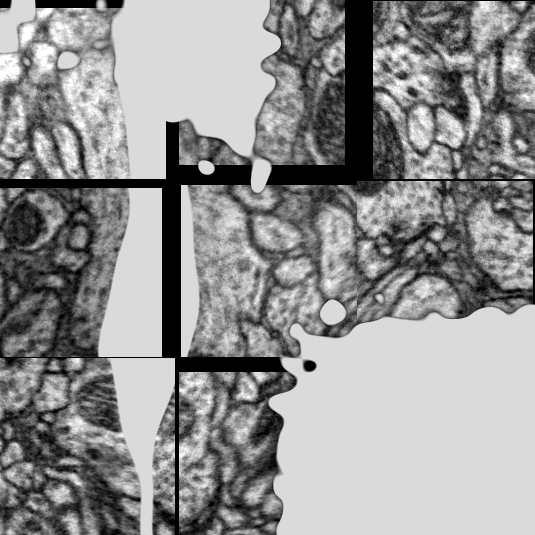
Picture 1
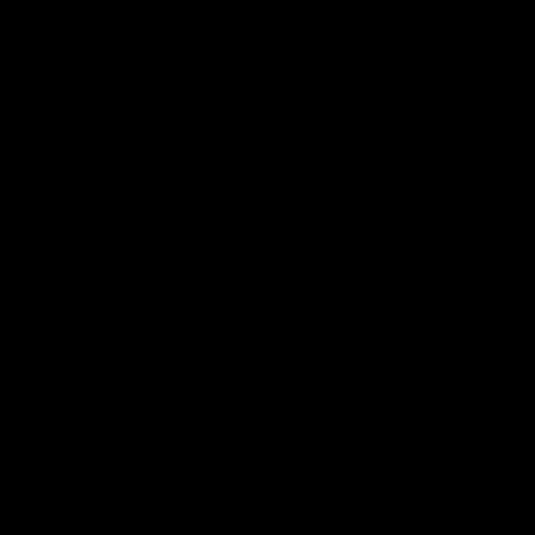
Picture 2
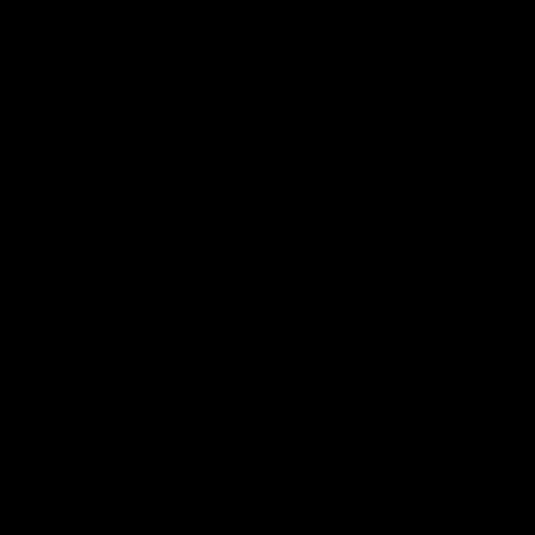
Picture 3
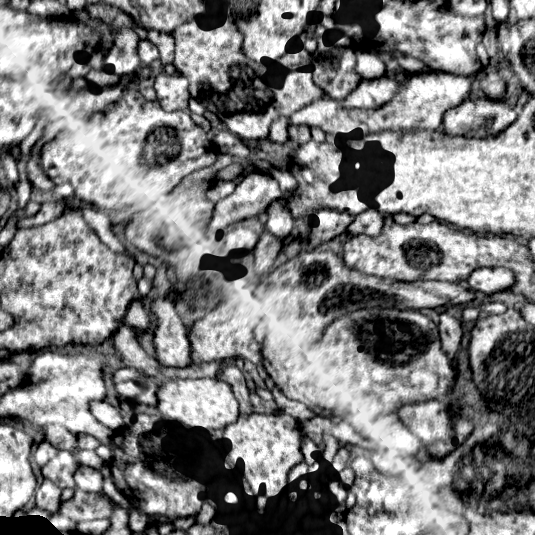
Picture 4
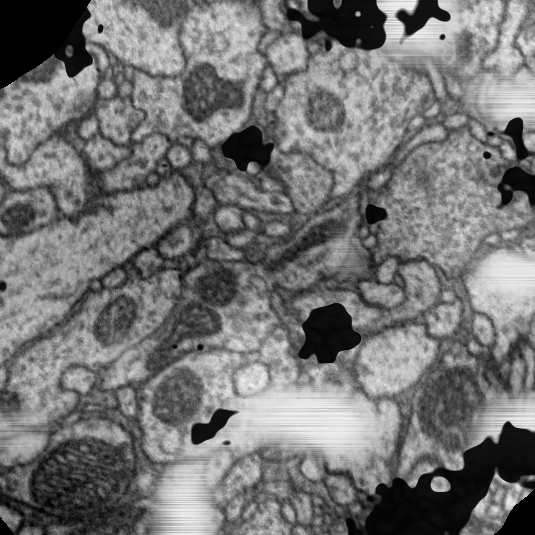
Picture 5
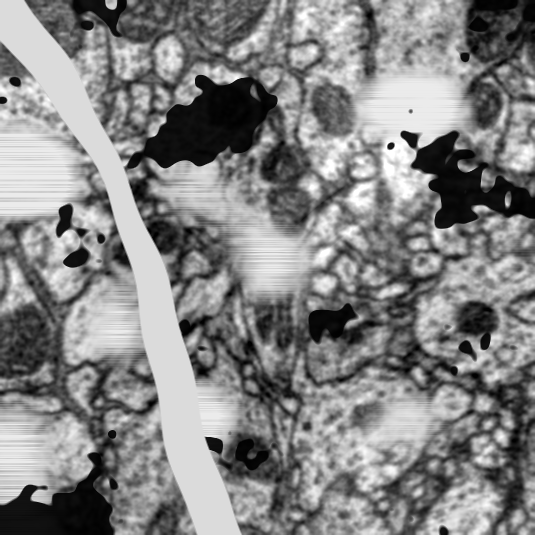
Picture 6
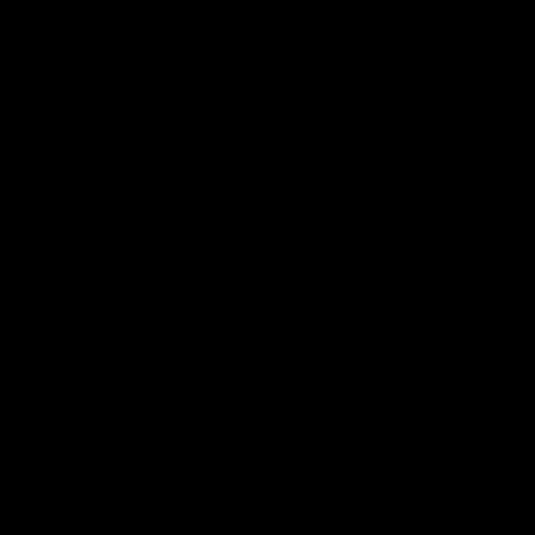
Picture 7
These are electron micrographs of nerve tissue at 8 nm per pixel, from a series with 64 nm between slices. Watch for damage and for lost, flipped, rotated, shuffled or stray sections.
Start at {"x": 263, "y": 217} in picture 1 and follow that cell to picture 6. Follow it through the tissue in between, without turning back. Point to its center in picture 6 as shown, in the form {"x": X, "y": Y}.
{"x": 362, "y": 201}

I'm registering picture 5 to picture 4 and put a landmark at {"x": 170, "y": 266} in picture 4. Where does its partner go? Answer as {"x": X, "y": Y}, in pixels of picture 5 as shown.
{"x": 346, "y": 244}

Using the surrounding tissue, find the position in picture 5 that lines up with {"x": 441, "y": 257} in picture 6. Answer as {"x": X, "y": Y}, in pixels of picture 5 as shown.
{"x": 169, "y": 151}

